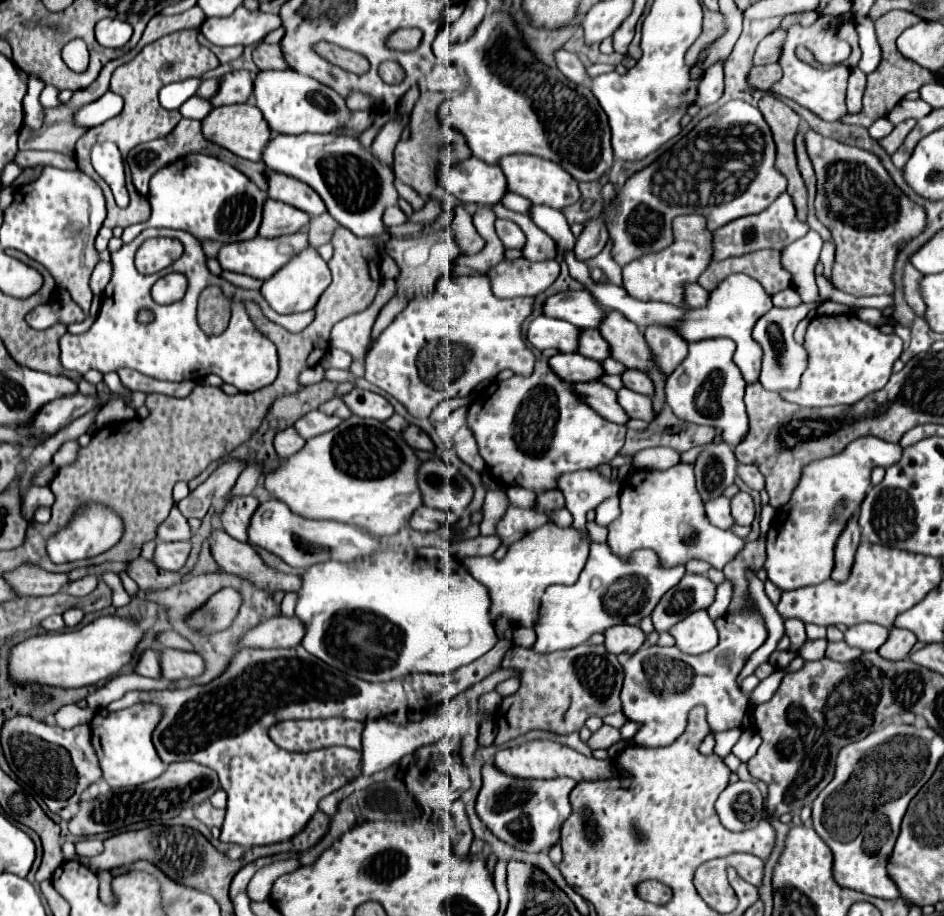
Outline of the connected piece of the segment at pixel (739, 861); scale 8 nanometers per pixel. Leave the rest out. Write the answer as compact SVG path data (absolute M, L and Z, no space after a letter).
M732 853L732 855L728 855L728 861L730 861L728 865L732 865L744 881L748 881L756 887L762 883L764 861L760 857L748 855L748 853Z

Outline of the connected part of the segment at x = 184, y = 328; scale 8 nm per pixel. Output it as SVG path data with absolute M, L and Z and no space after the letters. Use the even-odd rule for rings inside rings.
M144 229L132 243L122 245L120 251L112 253L112 281L108 283L108 293L104 291L102 307L98 313L96 323L82 335L72 335L66 333L60 341L60 361L66 369L86 373L88 369L98 369L100 373L106 374L108 371L118 371L120 367L130 367L136 369L148 377L162 379L162 381L202 381L202 377L214 373L222 377L226 383L238 387L240 391L258 391L266 385L270 385L276 375L278 375L278 353L276 345L264 337L248 317L242 301L252 299L256 301L264 315L268 319L274 319L278 325L292 333L300 333L312 319L314 311L304 311L304 313L290 313L290 315L278 315L262 297L260 289L240 289L234 287L230 281L216 277L208 271L206 267L206 255L200 247L200 241L192 237L186 231L174 231L174 229ZM150 237L174 237L180 239L184 245L182 257L172 263L170 267L154 273L154 275L142 275L134 267L134 253L142 245L142 241ZM168 273L184 273L188 277L188 291L186 297L174 305L158 305L150 297L152 285L168 275ZM208 285L220 285L222 291L234 301L232 305L232 319L230 327L220 333L218 337L208 337L196 321L196 305L198 305L198 295L204 287ZM140 309L152 311L154 319L152 323L140 323L138 313Z

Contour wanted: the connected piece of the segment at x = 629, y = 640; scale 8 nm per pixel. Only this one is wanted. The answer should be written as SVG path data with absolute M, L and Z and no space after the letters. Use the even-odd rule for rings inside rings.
M616 625L610 627L604 635L606 635L606 643L604 643L606 649L615 655L634 653L646 641L646 633L636 625Z

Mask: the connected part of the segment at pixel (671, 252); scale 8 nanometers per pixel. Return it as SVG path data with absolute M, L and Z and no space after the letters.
M680 215L674 219L674 243L662 249L660 253L652 253L652 257L638 257L636 261L622 267L622 285L624 289L640 301L666 301L678 307L686 307L684 297L684 283L694 283L698 275L708 267L712 261L712 233L706 229L706 219L702 215Z

